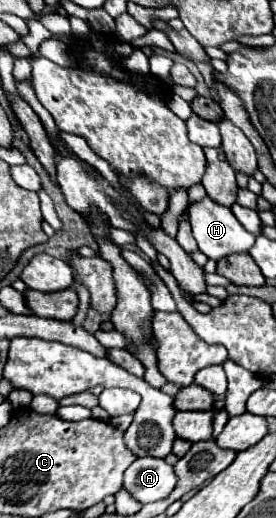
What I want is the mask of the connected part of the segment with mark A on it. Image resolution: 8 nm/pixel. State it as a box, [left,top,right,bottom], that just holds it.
[124,456,176,502]

